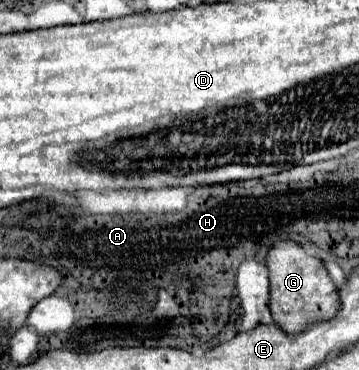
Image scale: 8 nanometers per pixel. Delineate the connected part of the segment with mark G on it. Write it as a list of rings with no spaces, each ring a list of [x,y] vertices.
[[[279,241],[267,255],[267,269],[271,281],[269,307],[273,321],[289,335],[309,329],[317,321],[329,321],[337,315],[341,301],[339,291],[329,277],[321,259],[309,255],[301,245],[293,241]]]

